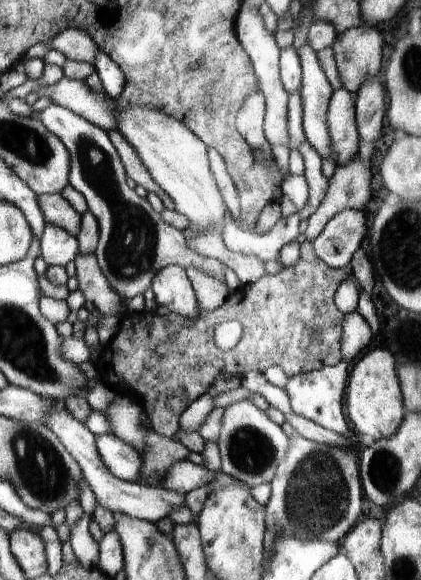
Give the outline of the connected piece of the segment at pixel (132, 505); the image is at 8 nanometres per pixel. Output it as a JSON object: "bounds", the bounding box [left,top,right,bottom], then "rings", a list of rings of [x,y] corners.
{"bounds":[46,401,184,523],"rings":[[[53,401],[50,415],[46,417],[47,429],[60,439],[60,442],[67,447],[67,451],[78,463],[82,476],[89,485],[96,497],[96,502],[100,507],[106,507],[116,515],[126,515],[132,518],[142,519],[151,523],[156,523],[172,513],[174,507],[184,505],[184,493],[178,493],[174,489],[164,489],[160,486],[148,486],[141,483],[130,483],[117,479],[108,471],[108,467],[100,460],[98,449],[96,449],[96,437],[86,428],[83,419],[73,416],[68,411],[62,401]]]}

